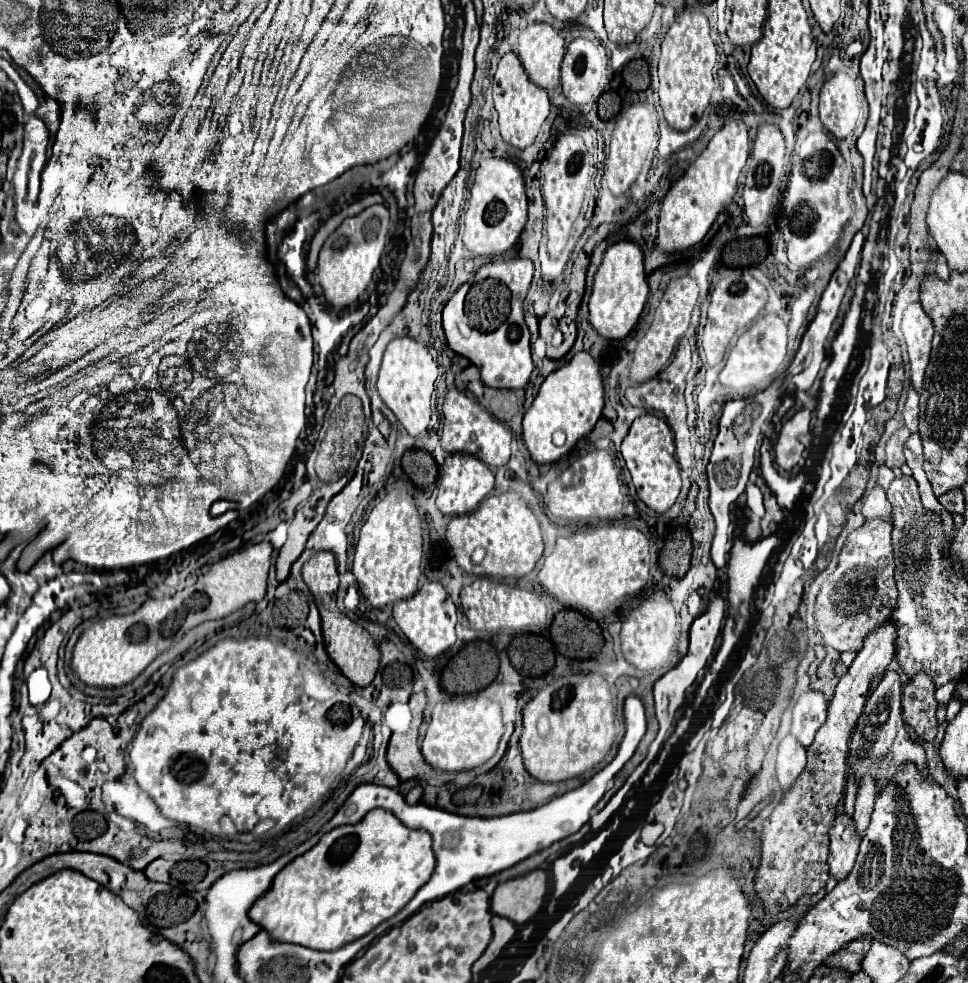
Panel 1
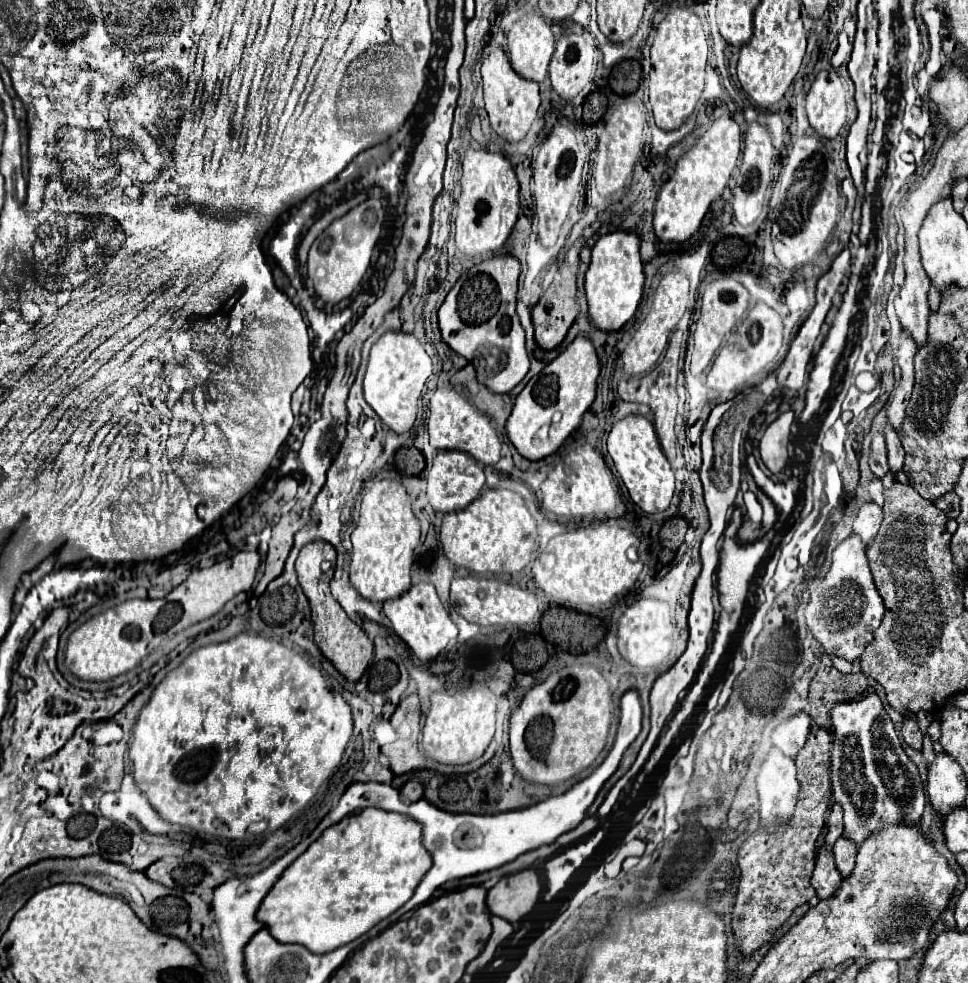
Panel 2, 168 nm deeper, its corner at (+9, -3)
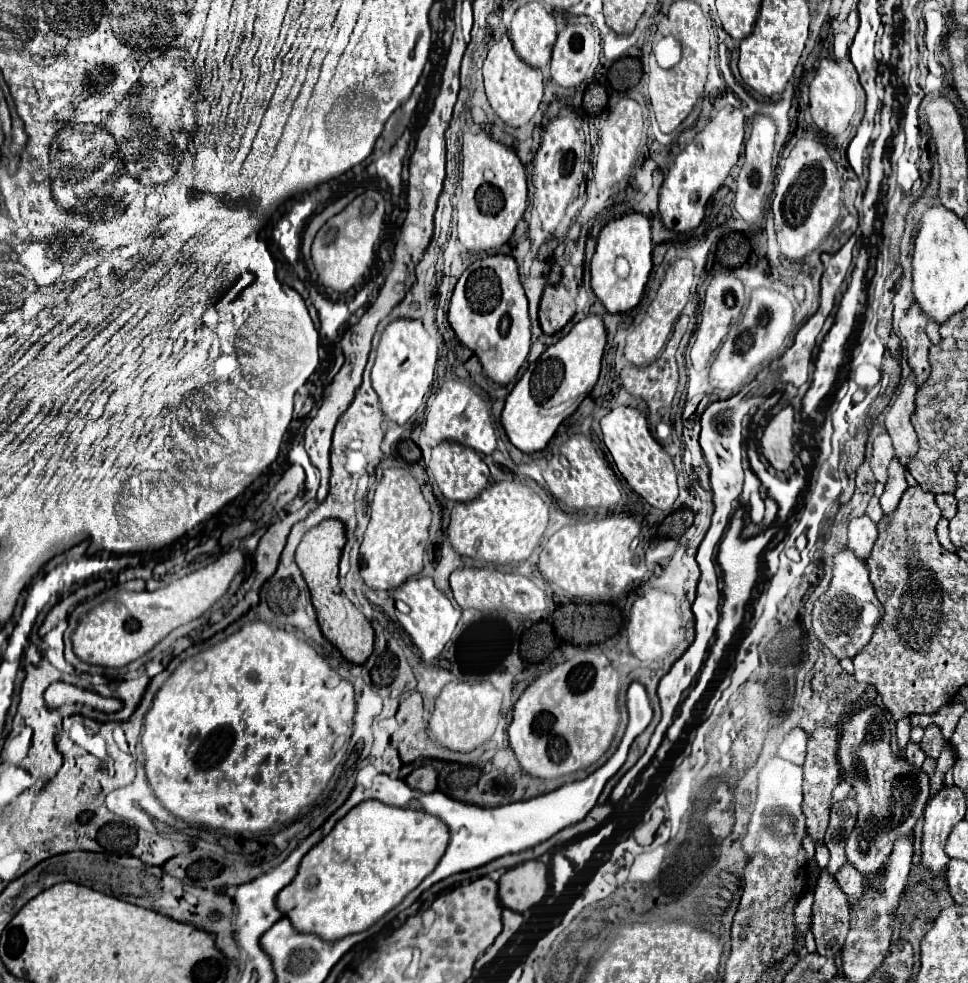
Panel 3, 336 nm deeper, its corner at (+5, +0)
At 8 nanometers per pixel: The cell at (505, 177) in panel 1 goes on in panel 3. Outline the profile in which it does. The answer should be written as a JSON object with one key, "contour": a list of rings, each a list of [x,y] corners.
{"contour":[[[487,134],[463,136],[461,198],[457,200],[459,242],[473,252],[501,248],[513,234],[527,208],[527,178],[517,154]]]}

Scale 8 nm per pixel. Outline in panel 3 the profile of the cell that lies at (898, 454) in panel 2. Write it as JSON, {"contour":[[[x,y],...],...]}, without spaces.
{"contour":[[[893,458],[891,464],[889,464],[889,480],[885,482],[885,492],[883,496],[879,498],[881,500],[881,508],[883,508],[883,514],[889,514],[897,508],[905,488],[907,488],[907,480],[905,480],[905,466]]]}

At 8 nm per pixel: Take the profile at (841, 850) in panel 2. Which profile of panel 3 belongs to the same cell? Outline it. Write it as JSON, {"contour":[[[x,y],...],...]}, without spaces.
{"contour":[[[845,862],[843,868],[835,874],[835,880],[839,882],[841,890],[847,894],[849,900],[857,900],[863,892],[863,876],[857,872],[857,868],[851,862]]]}

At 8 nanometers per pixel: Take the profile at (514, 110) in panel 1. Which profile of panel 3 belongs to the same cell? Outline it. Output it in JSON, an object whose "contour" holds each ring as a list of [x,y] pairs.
{"contour":[[[503,36],[495,46],[491,46],[485,64],[483,64],[483,78],[485,78],[485,90],[491,108],[495,114],[509,126],[519,128],[525,126],[533,114],[539,110],[541,98],[543,98],[543,78],[537,68],[527,66],[517,52],[513,50],[513,44],[507,36]]]}

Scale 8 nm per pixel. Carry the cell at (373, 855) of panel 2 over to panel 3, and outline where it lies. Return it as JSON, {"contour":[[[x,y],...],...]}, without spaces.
{"contour":[[[365,800],[343,816],[335,828],[315,844],[301,860],[297,876],[279,892],[277,908],[301,934],[315,934],[321,940],[337,942],[349,934],[371,928],[389,910],[399,906],[423,878],[439,864],[447,850],[449,830],[441,820],[411,808],[395,808],[377,800]]]}

